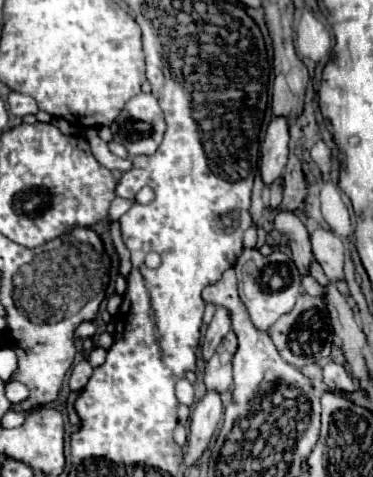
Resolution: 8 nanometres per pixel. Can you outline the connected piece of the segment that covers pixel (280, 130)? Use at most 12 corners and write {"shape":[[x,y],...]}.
{"shape":[[275,116],[261,146],[267,186],[287,164],[287,118]]}

